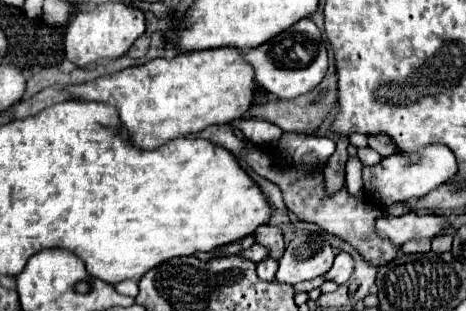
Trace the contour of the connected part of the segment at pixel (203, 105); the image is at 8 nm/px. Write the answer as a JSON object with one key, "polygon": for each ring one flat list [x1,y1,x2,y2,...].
{"polygon":[[225,46,225,48,215,48,215,50,197,50,197,52,177,54,171,60,157,58,157,60,151,60,143,66,133,66,133,68,121,70,117,74,101,76,93,82,85,82,79,86,65,86,65,88,81,100,107,102,107,104,117,106,119,114,121,114,121,122,131,134,131,142,137,148,153,150,153,148,159,148,161,144,165,144,173,138,197,134,207,126,227,124,235,118,241,118,253,102,255,86,257,86,255,72,253,72,251,64,245,60,243,50]]}

